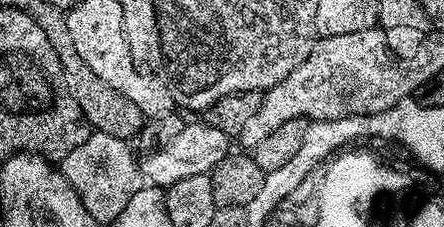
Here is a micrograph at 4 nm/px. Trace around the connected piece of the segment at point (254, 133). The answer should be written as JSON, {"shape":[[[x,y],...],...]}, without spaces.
{"shape":[[[368,27],[355,33],[339,33],[338,35],[326,35],[314,42],[311,53],[279,85],[269,88],[261,96],[259,113],[255,113],[243,125],[239,142],[242,148],[252,149],[263,137],[269,136],[274,129],[279,129],[283,121],[292,119],[342,119],[348,115],[374,115],[386,108],[386,104],[402,97],[402,92],[414,87],[417,79],[421,79],[421,67],[417,71],[405,71],[405,67],[385,67],[385,51],[381,51],[381,41],[386,36],[377,27]]]}

